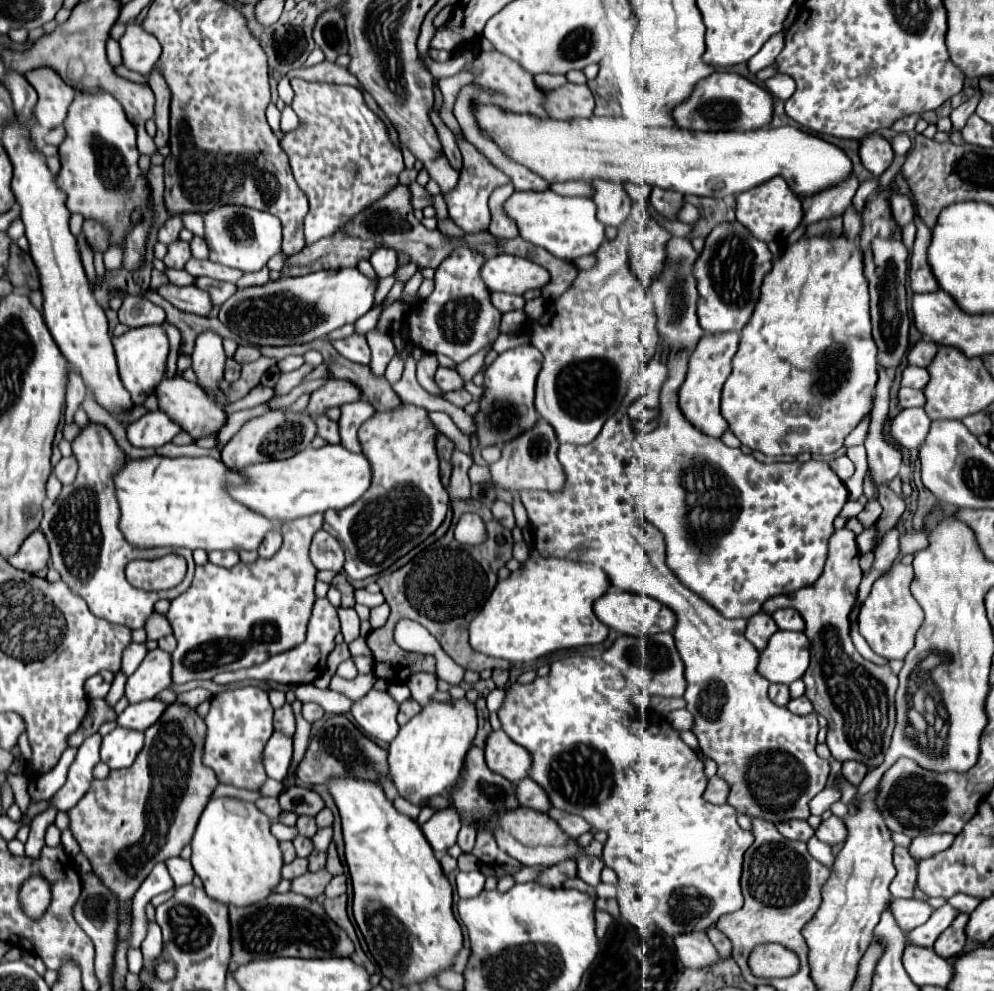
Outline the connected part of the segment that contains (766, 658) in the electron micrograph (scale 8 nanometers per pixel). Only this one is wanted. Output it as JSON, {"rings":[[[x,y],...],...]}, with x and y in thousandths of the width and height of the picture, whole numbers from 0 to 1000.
{"rings":[[[782,636],[774,648],[772,654],[764,658],[764,680],[772,684],[774,688],[780,690],[796,690],[798,686],[804,686],[814,672],[814,646],[808,638],[792,638],[792,636]]]}

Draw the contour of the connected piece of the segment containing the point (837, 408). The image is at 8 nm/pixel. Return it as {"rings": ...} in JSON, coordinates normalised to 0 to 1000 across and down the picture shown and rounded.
{"rings":[[[818,238],[806,240],[790,250],[790,254],[778,262],[778,270],[772,274],[766,287],[766,299],[758,313],[756,323],[745,333],[743,353],[737,359],[737,373],[731,385],[727,387],[725,398],[725,418],[733,428],[733,434],[745,444],[745,448],[754,450],[756,454],[764,454],[772,460],[802,460],[808,456],[816,456],[820,460],[834,460],[840,458],[846,450],[850,440],[876,416],[878,400],[882,387],[882,353],[876,341],[876,325],[874,325],[874,295],[872,295],[872,281],[868,276],[868,254],[864,252],[862,242],[854,242],[846,238]]]}

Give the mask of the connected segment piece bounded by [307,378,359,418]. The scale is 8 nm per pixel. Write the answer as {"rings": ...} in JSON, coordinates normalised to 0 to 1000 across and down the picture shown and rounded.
{"rings":[[[331,381],[321,394],[317,394],[313,398],[309,416],[315,422],[319,422],[333,410],[343,410],[347,406],[359,406],[359,404],[361,404],[361,394],[357,394],[357,390],[353,390],[353,385]]]}

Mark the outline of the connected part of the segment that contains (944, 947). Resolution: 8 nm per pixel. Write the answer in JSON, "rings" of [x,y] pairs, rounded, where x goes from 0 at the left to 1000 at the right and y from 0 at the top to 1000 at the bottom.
{"rings":[[[965,922],[959,932],[943,947],[941,951],[941,961],[949,967],[961,967],[963,963],[969,961],[971,957],[971,932],[975,928],[975,922]]]}

